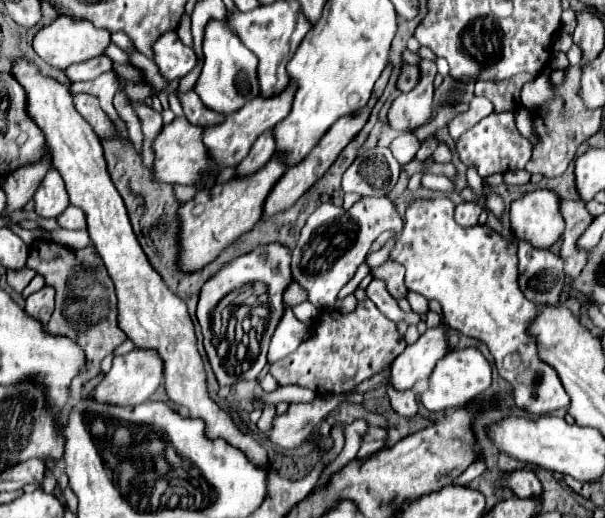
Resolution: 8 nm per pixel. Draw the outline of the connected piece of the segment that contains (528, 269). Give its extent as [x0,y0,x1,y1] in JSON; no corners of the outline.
[518,241,564,305]

